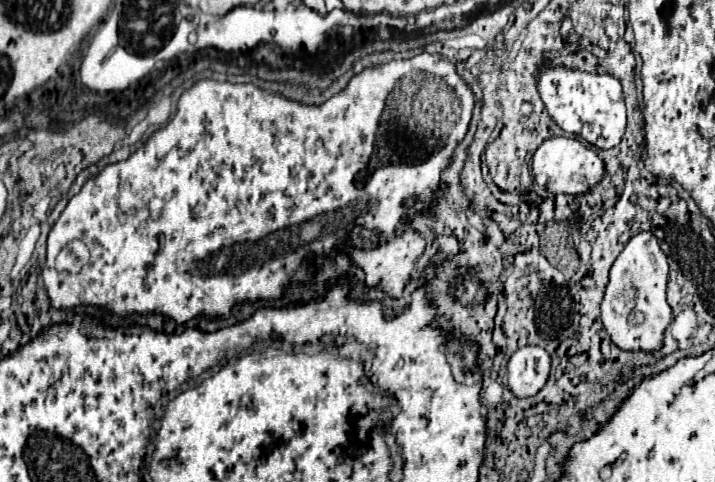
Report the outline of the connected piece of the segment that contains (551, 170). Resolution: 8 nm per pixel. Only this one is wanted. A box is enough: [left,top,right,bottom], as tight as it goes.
[532,136,606,196]

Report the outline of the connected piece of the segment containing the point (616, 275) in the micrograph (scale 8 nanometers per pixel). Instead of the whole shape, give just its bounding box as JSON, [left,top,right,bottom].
[601,234,672,352]

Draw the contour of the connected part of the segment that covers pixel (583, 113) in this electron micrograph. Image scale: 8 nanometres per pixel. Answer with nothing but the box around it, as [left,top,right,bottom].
[536,62,626,148]

